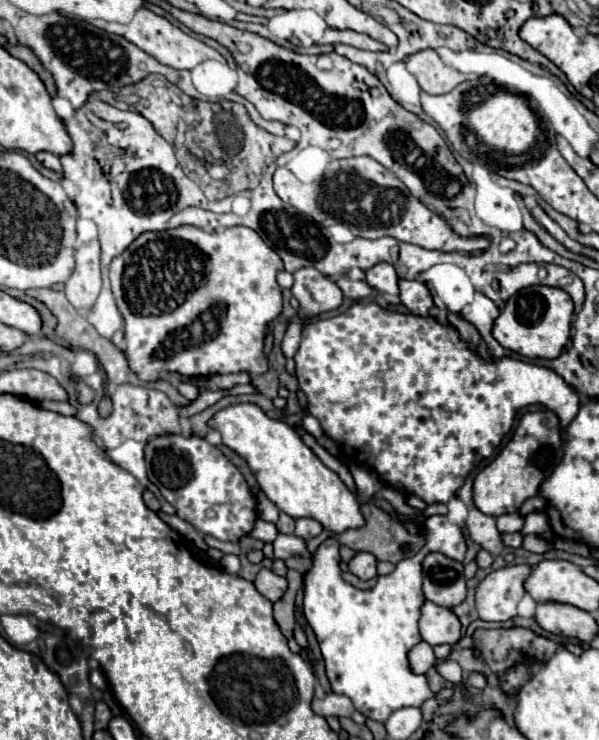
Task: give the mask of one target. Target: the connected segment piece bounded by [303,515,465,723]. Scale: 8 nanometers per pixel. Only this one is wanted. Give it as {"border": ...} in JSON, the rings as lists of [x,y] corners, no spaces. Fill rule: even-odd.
{"border":[[[433,515],[425,519],[425,537],[427,543],[425,547],[409,557],[397,563],[395,571],[389,575],[379,575],[377,585],[371,591],[361,591],[349,585],[343,575],[341,575],[341,555],[339,555],[339,541],[333,541],[333,537],[325,539],[317,551],[313,553],[311,569],[305,573],[303,587],[305,587],[305,599],[303,599],[303,613],[307,623],[311,625],[323,661],[325,661],[325,671],[329,677],[329,683],[333,687],[333,693],[347,695],[353,703],[355,709],[361,711],[367,719],[373,721],[387,721],[387,717],[403,707],[421,707],[423,701],[433,697],[425,675],[415,675],[409,669],[407,663],[407,651],[421,641],[417,621],[419,621],[419,607],[423,605],[425,597],[421,593],[421,561],[429,553],[443,553],[455,561],[463,561],[465,557],[465,539],[461,533],[461,527],[451,523],[445,515]]]}

